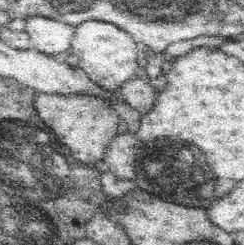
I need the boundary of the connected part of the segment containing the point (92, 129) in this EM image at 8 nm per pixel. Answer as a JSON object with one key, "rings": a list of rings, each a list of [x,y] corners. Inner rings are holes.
{"rings":[[[36,93],[34,96],[34,108],[39,119],[53,131],[59,144],[63,145],[79,163],[97,163],[104,157],[107,145],[117,136],[117,126],[121,121],[120,116],[103,100],[96,100],[93,95],[50,95]]]}

